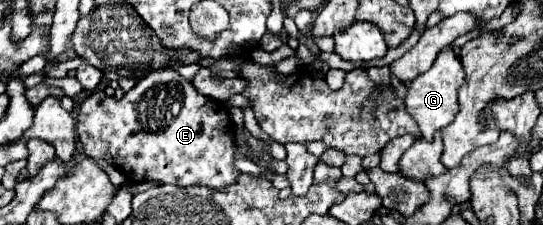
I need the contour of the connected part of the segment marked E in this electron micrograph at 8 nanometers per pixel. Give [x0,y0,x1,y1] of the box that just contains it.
[78,69,240,191]

